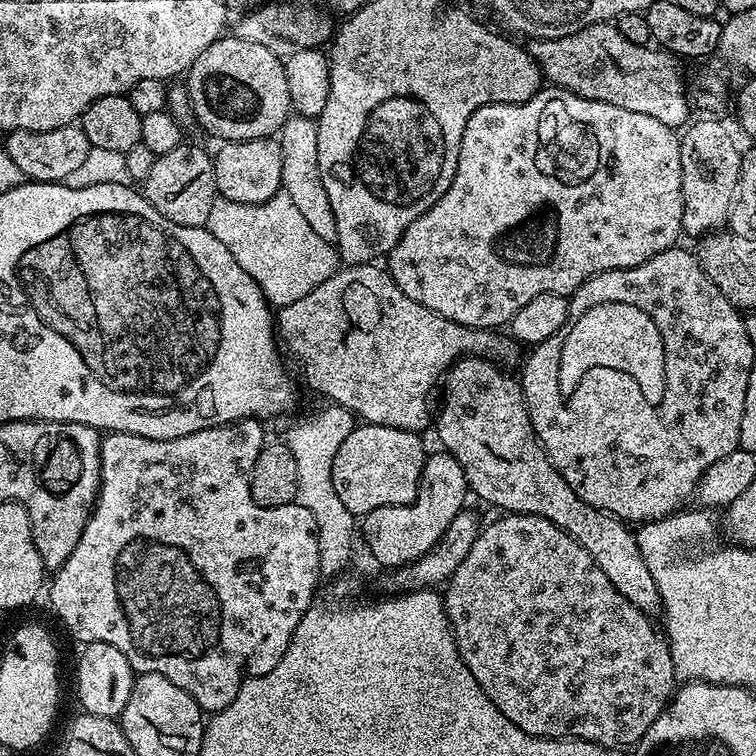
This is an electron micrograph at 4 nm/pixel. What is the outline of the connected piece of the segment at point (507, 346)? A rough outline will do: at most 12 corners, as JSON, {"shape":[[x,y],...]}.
{"shape":[[337,267],[275,313],[325,401],[417,434],[457,360],[511,335]]}

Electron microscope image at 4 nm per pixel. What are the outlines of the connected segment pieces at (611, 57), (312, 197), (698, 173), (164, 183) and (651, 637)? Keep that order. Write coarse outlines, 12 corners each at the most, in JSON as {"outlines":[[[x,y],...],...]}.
{"outlines":[[[615,23],[533,40],[549,85],[689,123],[671,52],[622,38]],[[291,115],[278,139],[283,191],[333,244],[337,222],[318,169],[311,117]],[[716,118],[680,136],[682,229],[729,223],[741,149]],[[210,152],[156,157],[142,195],[170,222],[205,227],[218,198]],[[540,516],[443,589],[462,662],[526,734],[631,749],[665,633]]]}

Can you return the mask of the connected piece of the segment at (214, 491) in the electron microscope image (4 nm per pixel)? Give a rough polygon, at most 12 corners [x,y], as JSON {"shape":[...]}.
{"shape":[[259,419],[110,432],[51,577],[81,645],[205,713],[312,607],[314,514]]}

